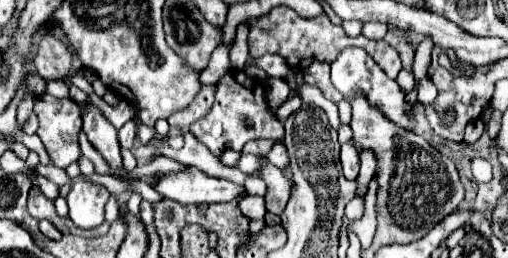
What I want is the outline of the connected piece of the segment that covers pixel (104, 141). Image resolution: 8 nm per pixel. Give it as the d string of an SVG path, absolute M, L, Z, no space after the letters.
M89 104L83 114L83 130L93 144L93 148L107 160L111 170L121 170L121 146L117 140L117 130L103 118L103 114Z

